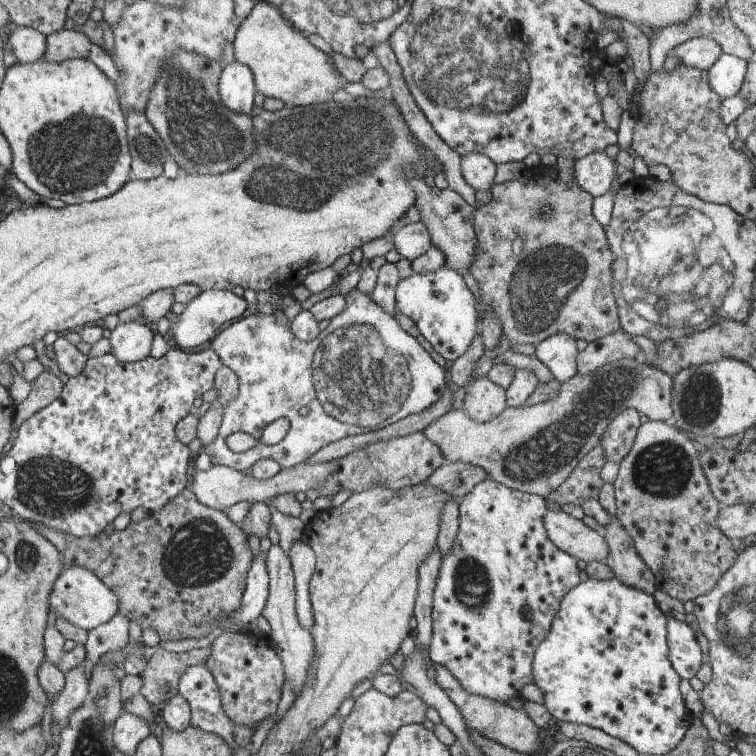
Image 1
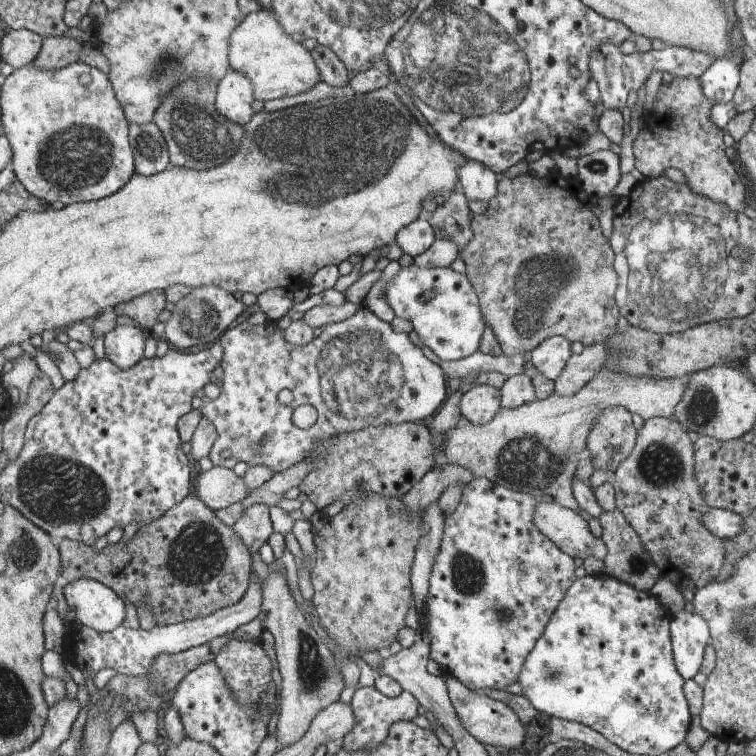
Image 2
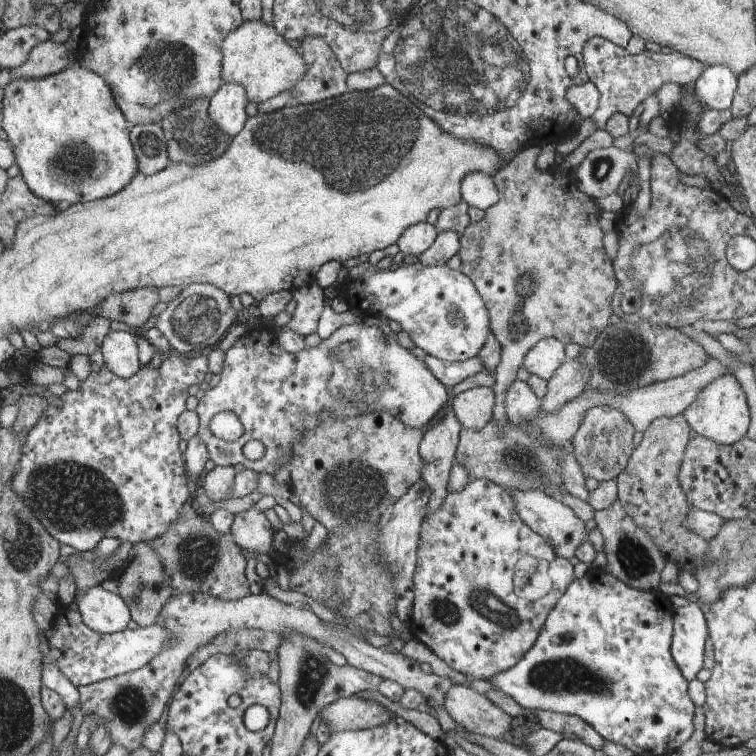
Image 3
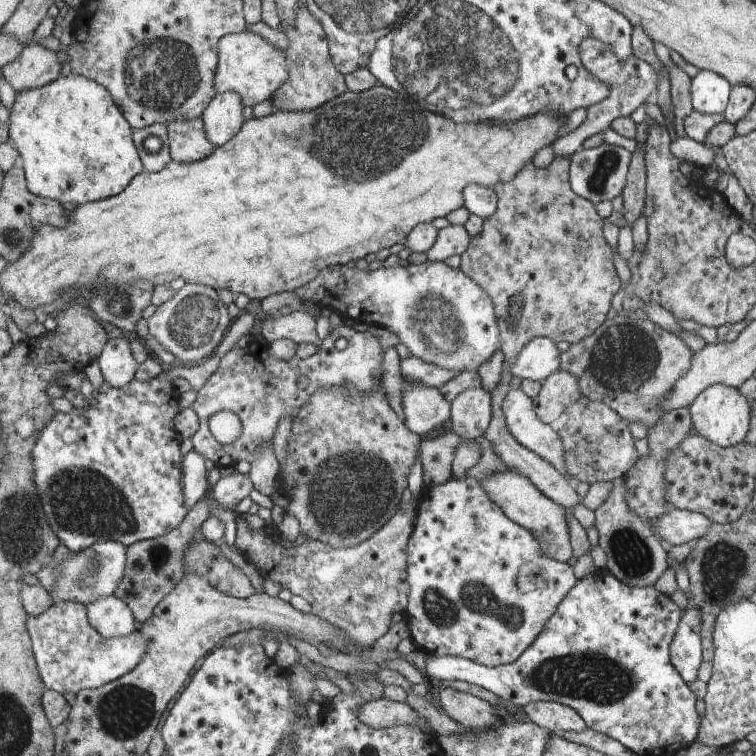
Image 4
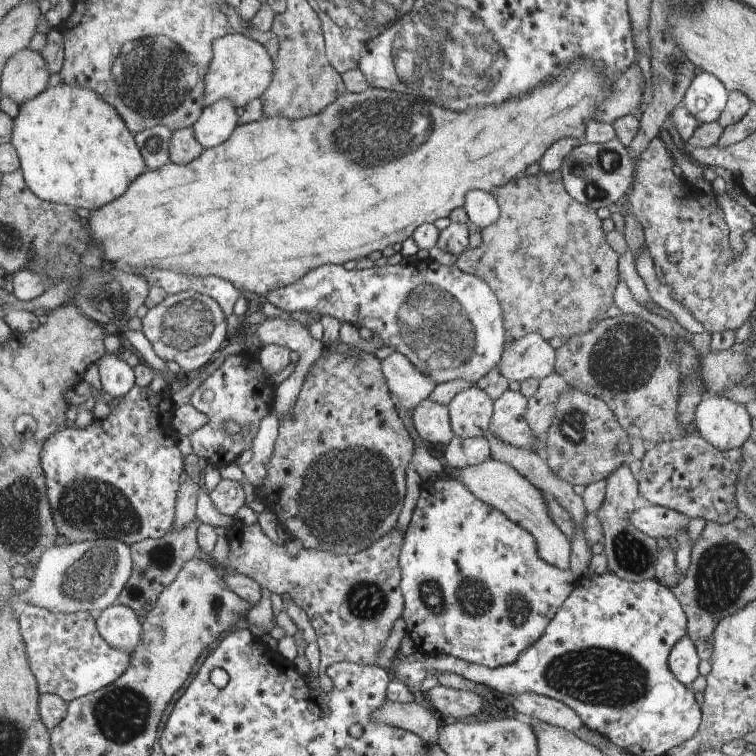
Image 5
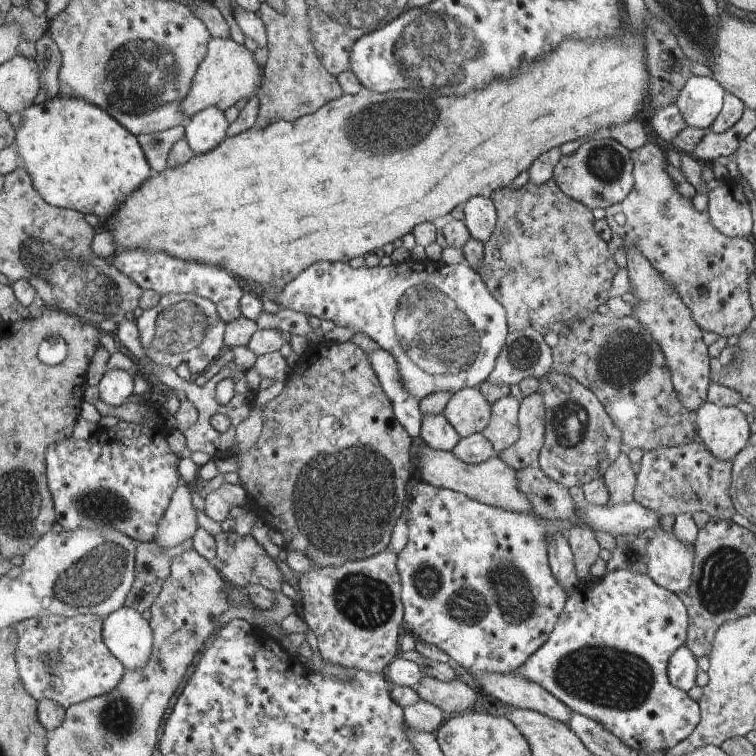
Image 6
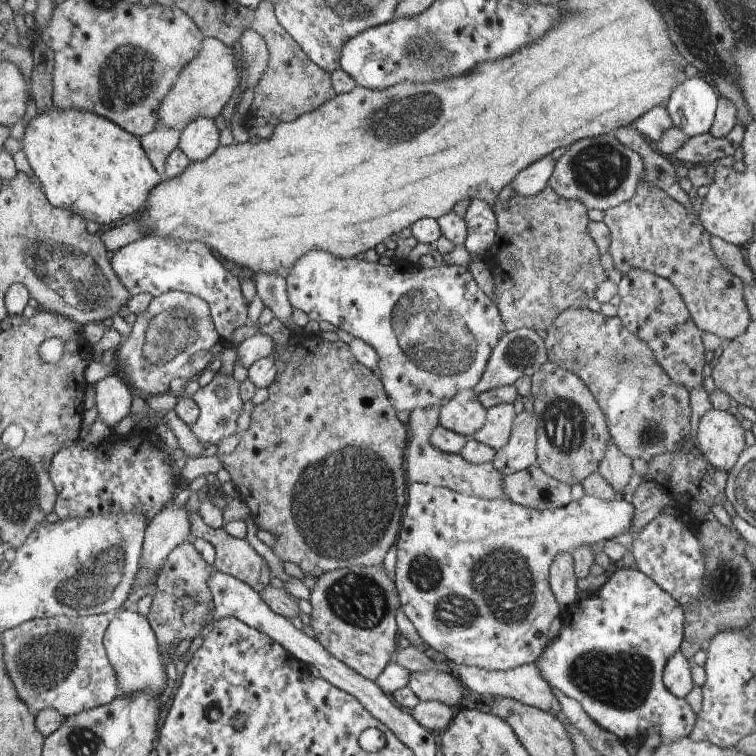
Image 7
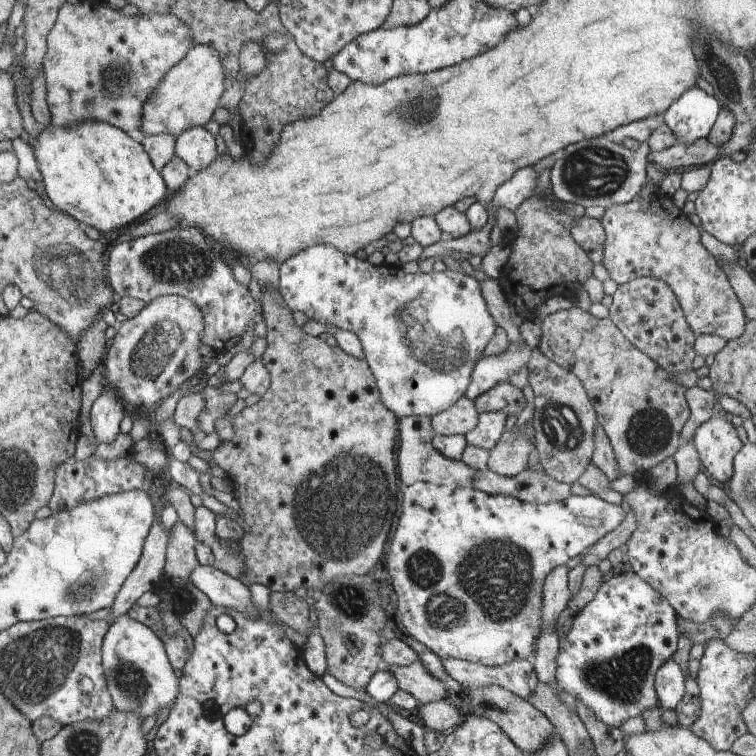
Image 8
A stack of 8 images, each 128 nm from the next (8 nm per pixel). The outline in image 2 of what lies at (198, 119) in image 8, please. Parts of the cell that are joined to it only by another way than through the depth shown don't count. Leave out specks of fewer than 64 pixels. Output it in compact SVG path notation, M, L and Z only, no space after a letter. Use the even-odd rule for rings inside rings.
M262 8L246 16L231 36L228 58L230 70L248 77L255 86L255 98L264 102L300 95L320 82L320 72L311 52L282 30L272 10Z

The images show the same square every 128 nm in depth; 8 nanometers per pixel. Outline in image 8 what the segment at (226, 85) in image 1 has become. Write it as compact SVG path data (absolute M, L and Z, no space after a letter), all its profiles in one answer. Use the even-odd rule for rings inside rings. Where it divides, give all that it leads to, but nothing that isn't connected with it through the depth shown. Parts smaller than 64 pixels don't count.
M204 126L188 128L176 137L175 155L192 168L192 173L204 170L218 156L214 136L206 132Z

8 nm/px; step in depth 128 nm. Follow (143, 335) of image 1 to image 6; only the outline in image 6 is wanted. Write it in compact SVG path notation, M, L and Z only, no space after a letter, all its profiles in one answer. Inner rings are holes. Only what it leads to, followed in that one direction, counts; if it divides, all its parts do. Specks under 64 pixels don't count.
M119 369L106 370L97 386L100 391L99 400L108 406L122 406L134 399L133 386L133 377L128 372Z

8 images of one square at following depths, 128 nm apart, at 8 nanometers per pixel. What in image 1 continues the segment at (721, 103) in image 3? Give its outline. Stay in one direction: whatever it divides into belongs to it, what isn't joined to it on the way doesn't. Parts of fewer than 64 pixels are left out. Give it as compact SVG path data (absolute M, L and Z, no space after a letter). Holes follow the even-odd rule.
M722 53L720 58L709 68L710 88L722 99L739 94L746 78L748 62L734 54Z

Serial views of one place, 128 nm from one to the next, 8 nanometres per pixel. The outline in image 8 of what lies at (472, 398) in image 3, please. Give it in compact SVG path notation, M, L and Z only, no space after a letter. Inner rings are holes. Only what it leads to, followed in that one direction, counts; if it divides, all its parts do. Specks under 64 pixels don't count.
M464 396L459 403L432 417L431 424L435 434L466 435L479 424L478 410L474 401Z

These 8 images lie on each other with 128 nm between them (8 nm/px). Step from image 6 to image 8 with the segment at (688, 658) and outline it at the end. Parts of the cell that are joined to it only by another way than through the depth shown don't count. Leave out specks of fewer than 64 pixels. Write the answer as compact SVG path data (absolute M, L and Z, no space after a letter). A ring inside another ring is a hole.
M670 659L657 672L655 688L659 704L666 709L676 709L685 694L683 670Z

